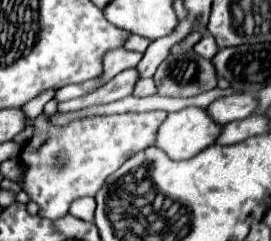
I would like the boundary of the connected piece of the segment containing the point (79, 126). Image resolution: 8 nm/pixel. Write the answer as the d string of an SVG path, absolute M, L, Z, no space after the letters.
M167 111L103 115L71 121L67 127L49 125L47 117L35 119L35 135L23 147L21 163L25 165L23 191L39 203L41 217L59 219L67 215L69 205L85 195L95 195L105 179L115 173L129 157L151 147L157 139L157 129L165 121Z

